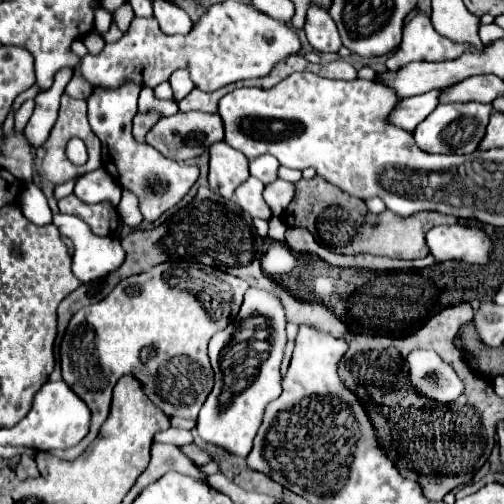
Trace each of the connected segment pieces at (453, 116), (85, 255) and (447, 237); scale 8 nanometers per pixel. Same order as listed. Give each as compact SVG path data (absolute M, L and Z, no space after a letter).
M444 103L414 129L420 149L428 153L472 153L478 149L494 107L490 103Z
M56 213L52 223L74 243L72 271L82 283L100 279L124 263L120 237L96 237L82 219L66 213Z
M460 223L438 225L428 231L426 239L430 253L438 261L458 259L472 265L486 265L494 245L486 231L478 227L464 227Z

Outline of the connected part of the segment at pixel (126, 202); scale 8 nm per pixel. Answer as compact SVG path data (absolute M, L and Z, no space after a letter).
M123 189L122 201L116 209L118 209L118 213L120 213L120 217L126 225L130 225L132 229L136 229L140 225L142 213L140 213L140 207L138 207L138 199L133 193Z

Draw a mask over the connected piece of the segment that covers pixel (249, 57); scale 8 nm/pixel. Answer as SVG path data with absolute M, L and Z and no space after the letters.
M224 1L210 5L188 35L166 35L158 27L156 17L134 17L130 31L120 41L106 45L100 55L86 55L82 59L80 73L94 87L112 89L128 79L138 85L156 87L168 81L172 71L184 67L190 71L196 87L216 91L240 79L266 77L280 61L296 55L300 49L302 43L292 23L272 19L238 1Z

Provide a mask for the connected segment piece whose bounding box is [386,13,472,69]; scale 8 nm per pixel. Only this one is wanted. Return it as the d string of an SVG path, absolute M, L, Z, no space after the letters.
M416 15L404 25L402 43L396 53L386 61L388 69L400 69L410 61L450 61L456 55L468 51L468 43L458 45L442 35L438 35L430 23L428 15Z

